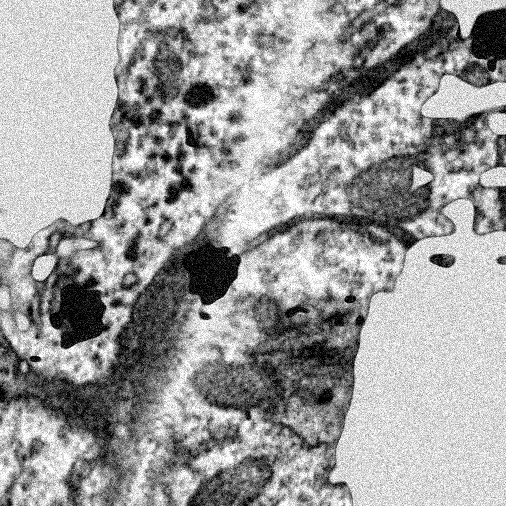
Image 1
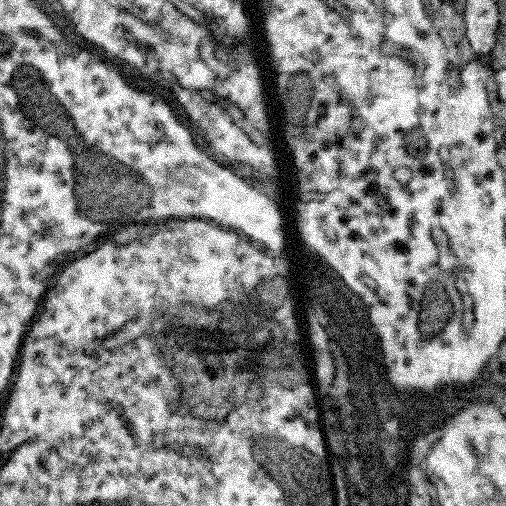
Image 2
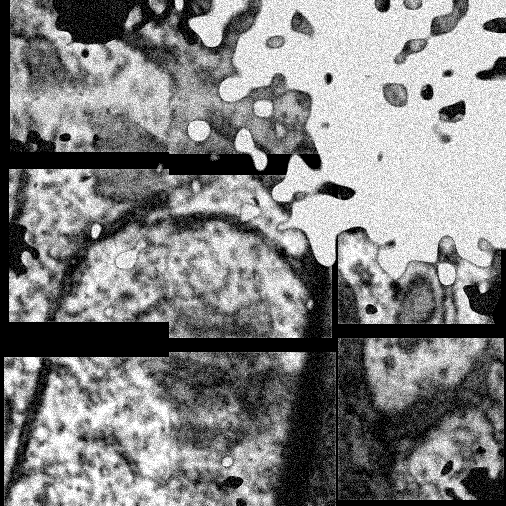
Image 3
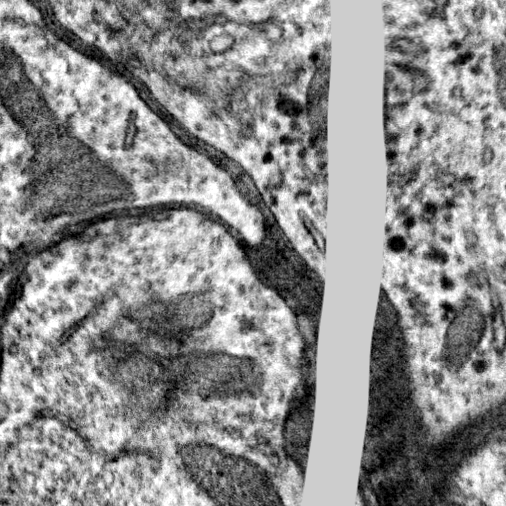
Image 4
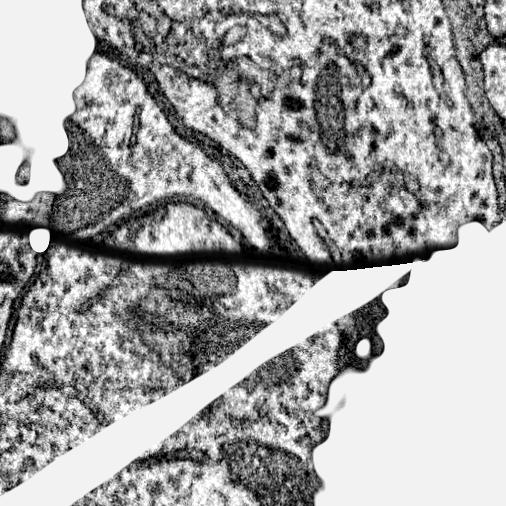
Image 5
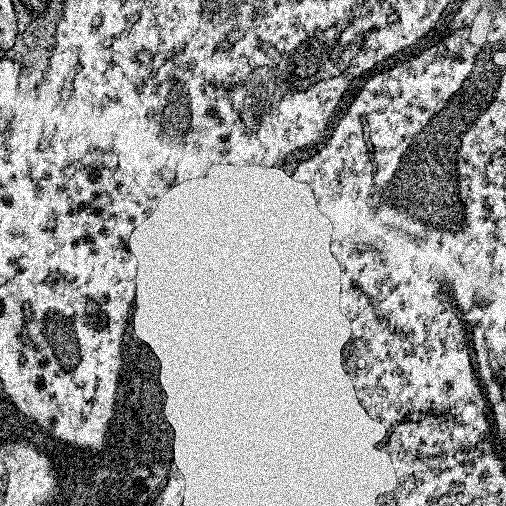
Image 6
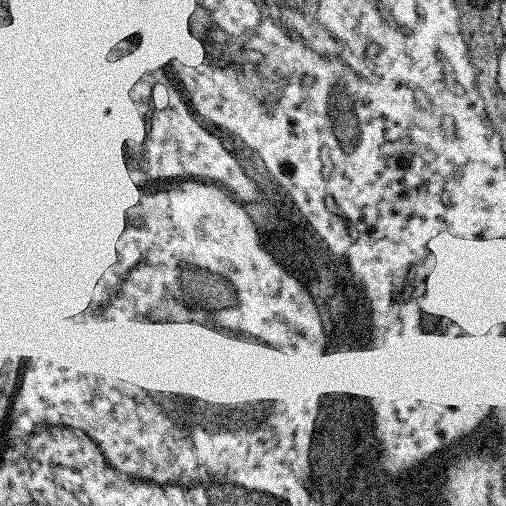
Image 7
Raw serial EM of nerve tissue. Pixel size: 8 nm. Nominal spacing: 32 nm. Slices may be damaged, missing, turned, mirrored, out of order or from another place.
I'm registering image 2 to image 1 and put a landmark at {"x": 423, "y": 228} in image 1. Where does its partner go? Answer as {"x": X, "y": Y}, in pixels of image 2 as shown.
{"x": 83, "y": 229}

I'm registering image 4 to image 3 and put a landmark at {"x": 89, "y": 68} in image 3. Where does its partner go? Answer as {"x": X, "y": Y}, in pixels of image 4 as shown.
{"x": 50, "y": 80}

